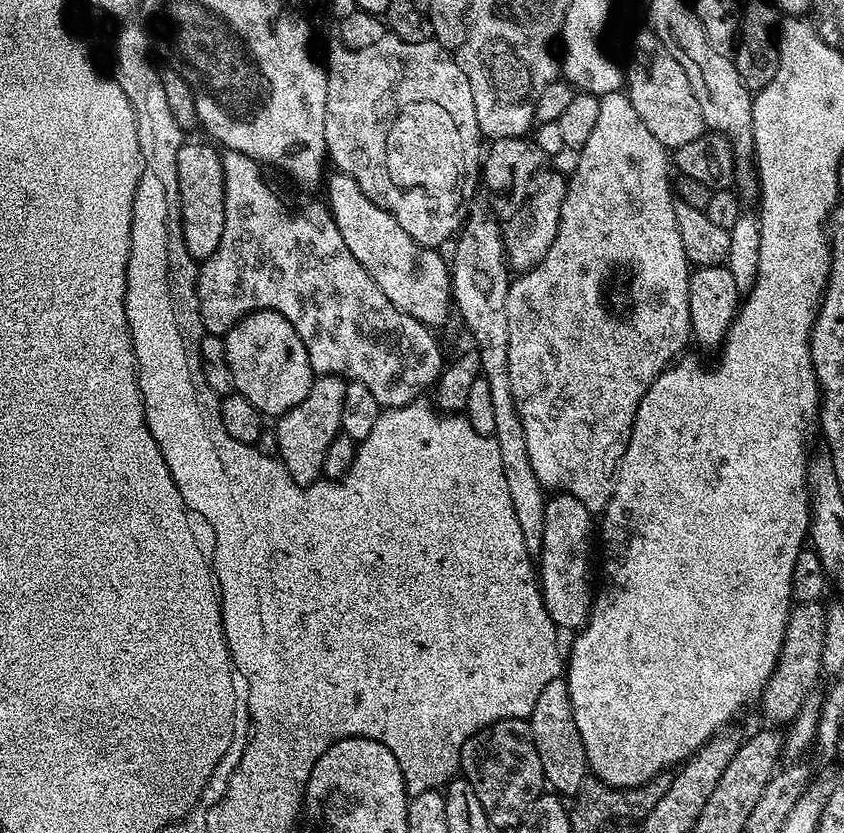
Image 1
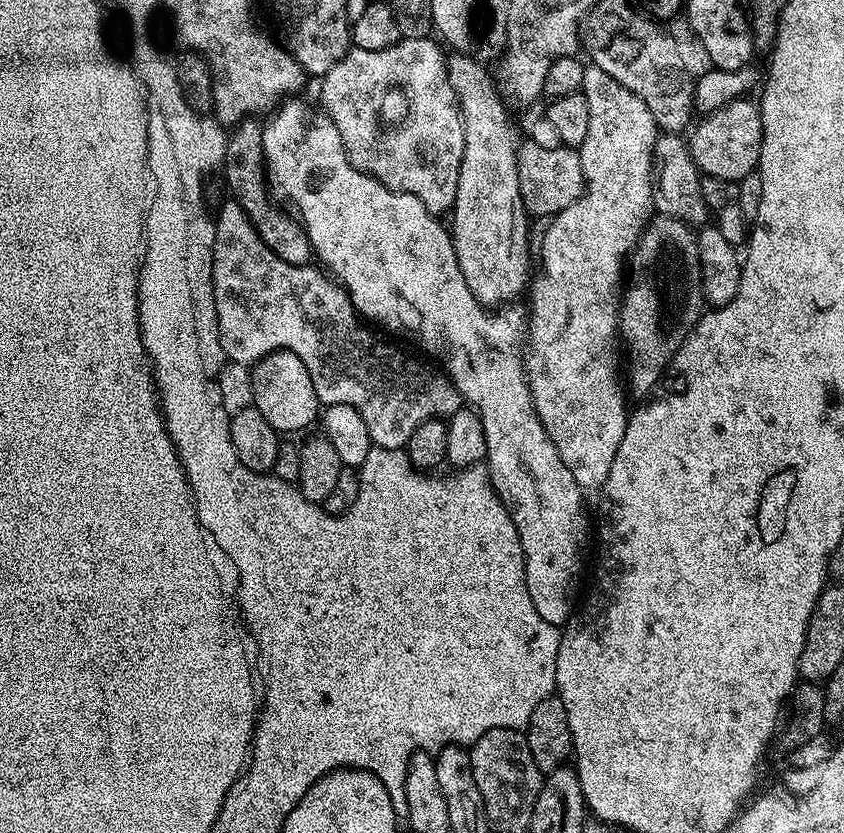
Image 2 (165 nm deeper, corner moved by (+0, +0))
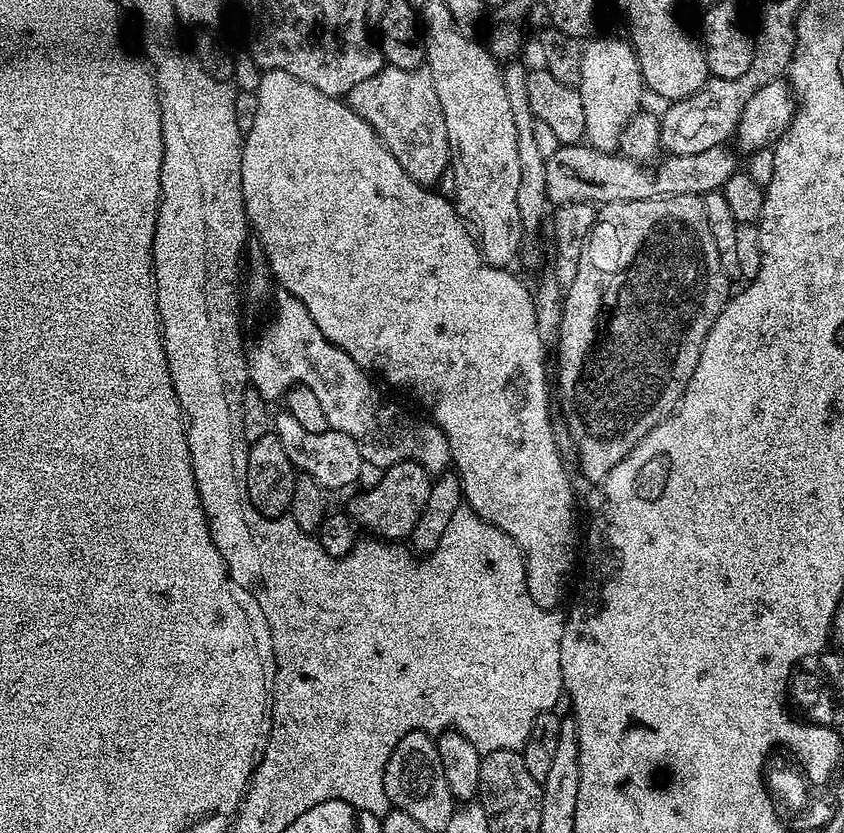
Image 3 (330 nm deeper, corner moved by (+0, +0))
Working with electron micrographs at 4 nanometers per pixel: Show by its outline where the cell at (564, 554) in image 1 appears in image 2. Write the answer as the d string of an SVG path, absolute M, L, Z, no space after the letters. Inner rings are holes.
M288 98L283 101L267 117L263 125L264 137L262 146L264 147L264 166L267 169L267 185L275 195L280 195L282 199L289 200L296 207L295 215L303 225L305 234L308 235L310 243L314 249L314 256L317 261L334 277L337 284L342 284L348 292L348 297L352 299L352 305L360 313L365 321L373 325L381 324L384 328L389 328L392 332L401 332L404 336L409 336L412 340L417 340L430 355L433 361L441 360L443 371L458 391L460 391L461 401L473 412L477 413L482 422L482 430L486 434L486 467L488 476L492 480L492 485L497 494L500 495L502 503L508 505L508 513L512 516L514 526L520 535L522 542L522 554L524 555L524 577L526 578L526 590L530 590L530 602L534 602L534 610L546 618L546 622L563 626L572 619L574 609L577 607L578 600L572 595L576 592L576 583L580 580L580 571L584 568L584 543L588 540L588 520L584 517L584 496L581 486L574 482L574 474L566 470L566 462L558 458L558 450L554 450L554 442L546 434L542 422L536 413L536 407L530 394L528 385L528 373L524 370L524 357L522 349L526 344L526 312L523 307L512 308L516 306L504 306L499 309L497 316L491 316L489 309L470 294L470 286L466 286L466 278L462 278L462 270L458 266L458 258L454 254L452 237L449 229L440 225L441 221L432 213L422 206L418 198L414 198L408 192L398 192L394 188L388 188L382 182L378 182L373 176L368 176L360 172L350 162L346 150L342 146L342 138L338 134L338 126L329 118L328 113L319 107L311 108L304 100L300 98Z

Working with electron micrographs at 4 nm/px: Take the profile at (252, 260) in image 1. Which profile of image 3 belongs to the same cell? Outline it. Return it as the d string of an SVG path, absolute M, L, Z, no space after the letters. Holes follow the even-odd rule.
M280 290L275 293L275 300L276 309L272 312L272 321L261 330L260 337L253 344L251 341L246 352L251 387L257 388L261 396L269 402L279 401L293 386L314 390L322 411L326 413L329 429L352 436L365 465L373 464L376 470L383 470L410 459L416 460L430 474L443 473L447 469L444 467L449 467L448 439L439 424L431 419L415 420L402 405L395 404L392 400L384 401L380 397L379 390L376 389L375 382L368 377L371 375L365 369L358 367L354 358L350 358L350 354L346 354L337 344L331 344L324 337L322 330L318 330L314 318L310 318L306 306L298 297Z

